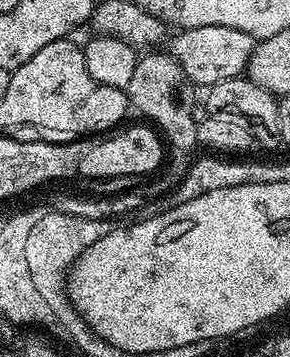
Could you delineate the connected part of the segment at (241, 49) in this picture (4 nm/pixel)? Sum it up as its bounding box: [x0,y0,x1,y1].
[168,26,256,88]

